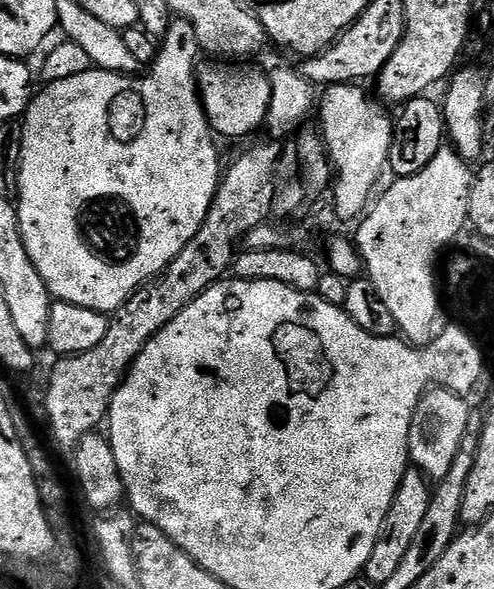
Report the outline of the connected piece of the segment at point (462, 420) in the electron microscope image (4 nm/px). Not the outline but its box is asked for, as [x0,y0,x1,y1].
[407,389,472,481]

